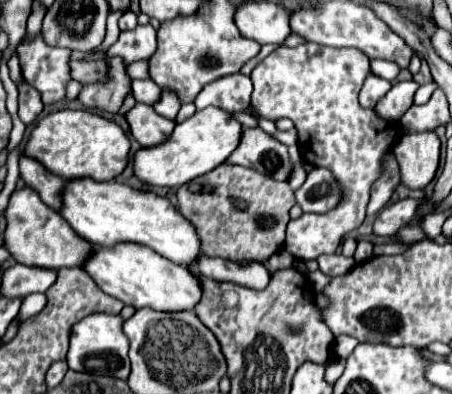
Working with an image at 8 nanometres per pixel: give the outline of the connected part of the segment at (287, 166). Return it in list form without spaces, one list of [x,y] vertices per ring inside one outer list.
[[[260,127],[244,129],[238,149],[230,155],[230,163],[254,169],[276,181],[288,181],[292,173],[288,147],[272,139]]]

